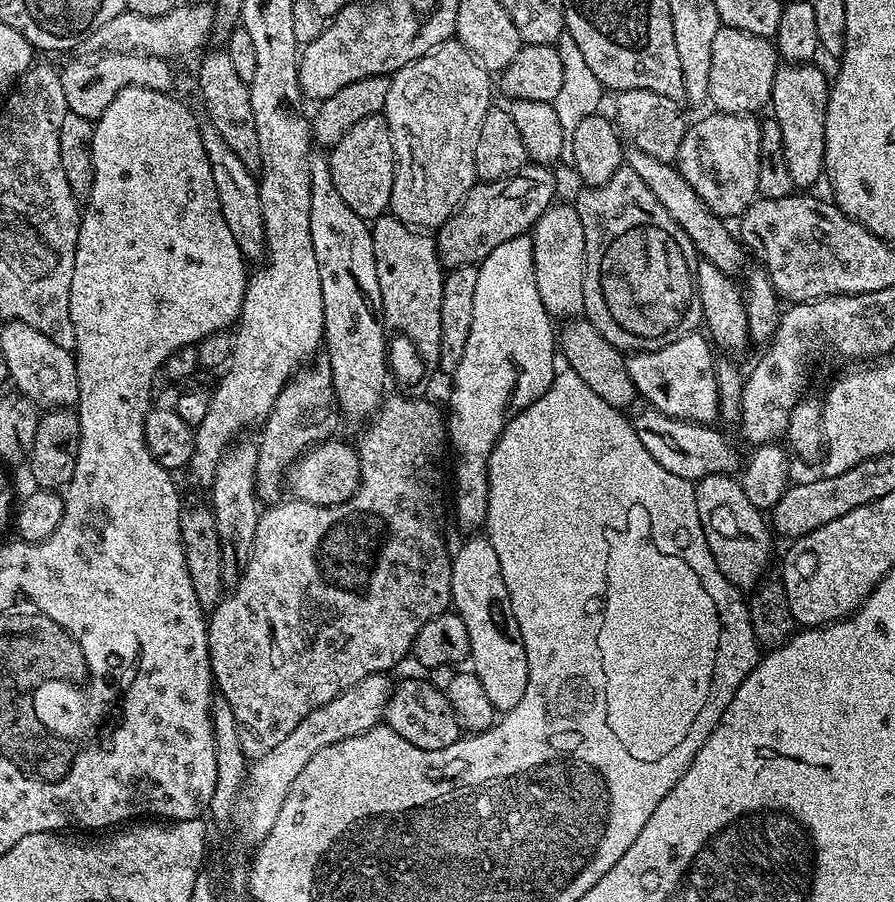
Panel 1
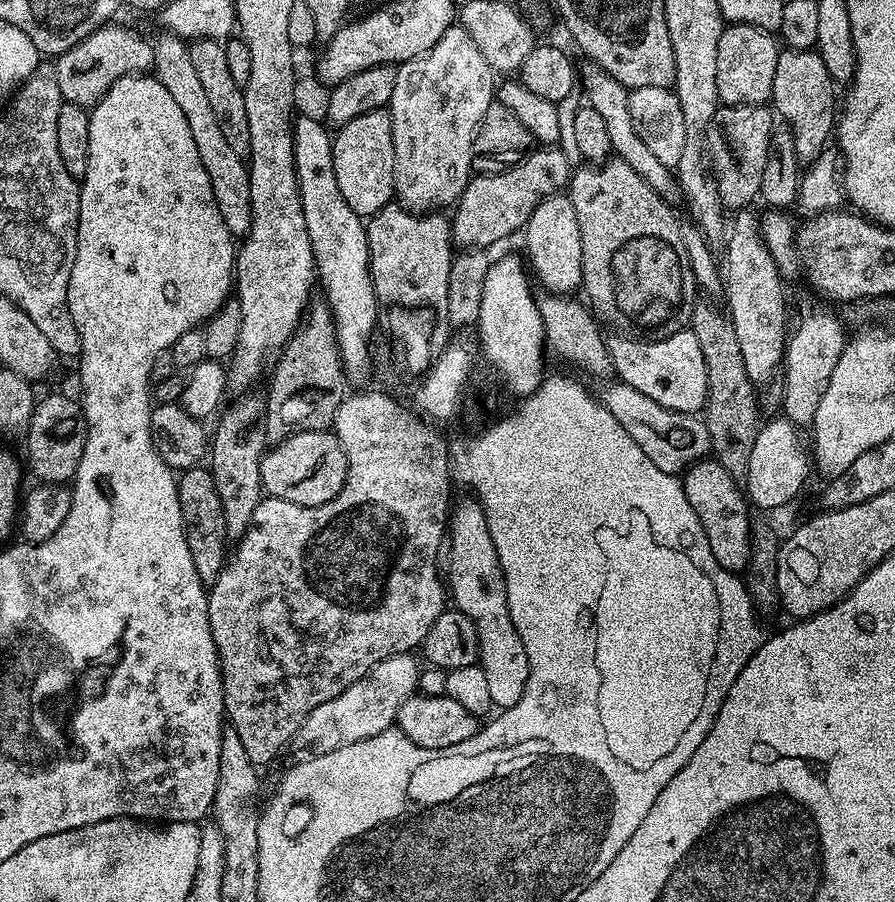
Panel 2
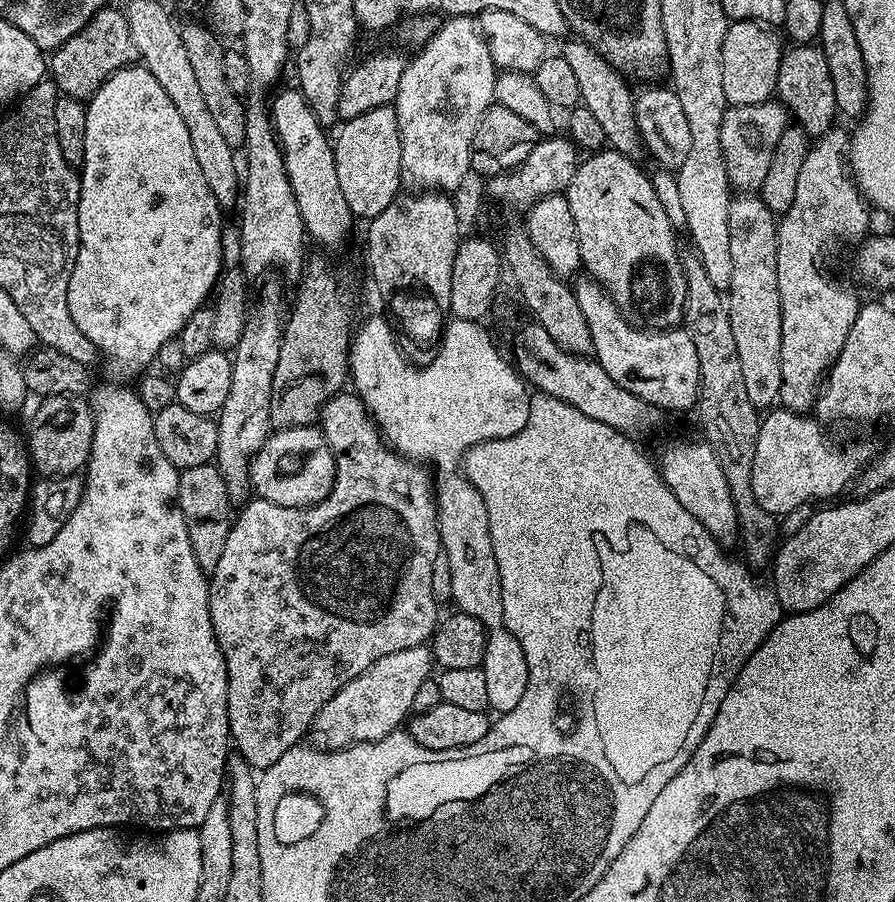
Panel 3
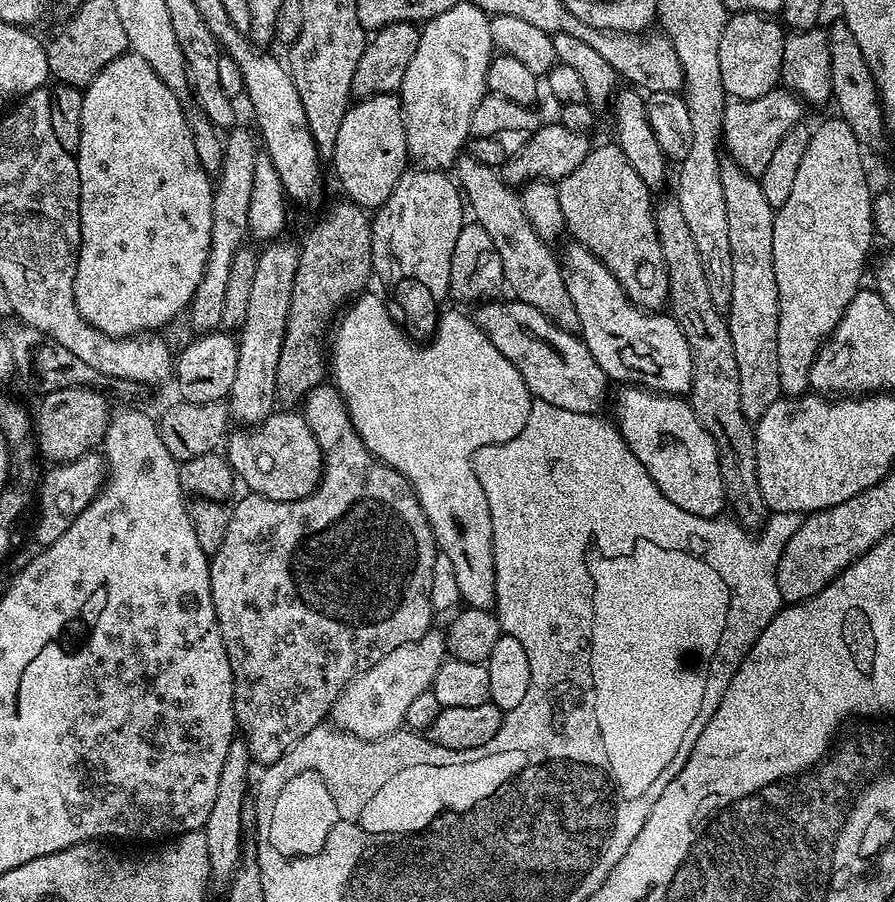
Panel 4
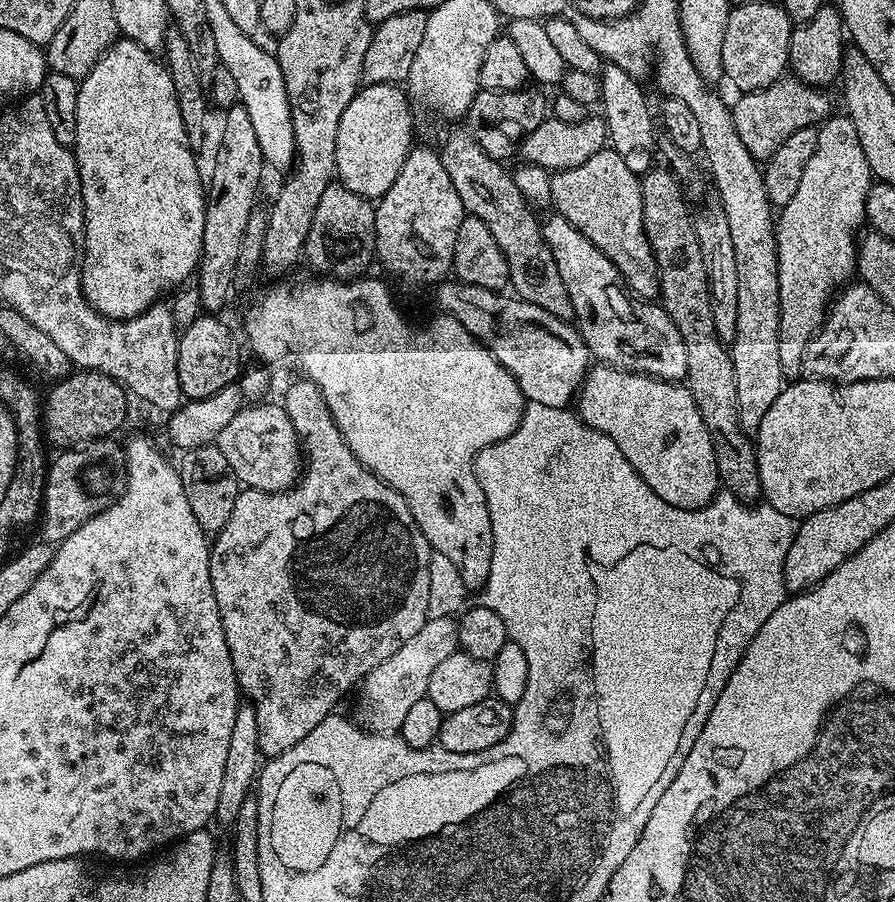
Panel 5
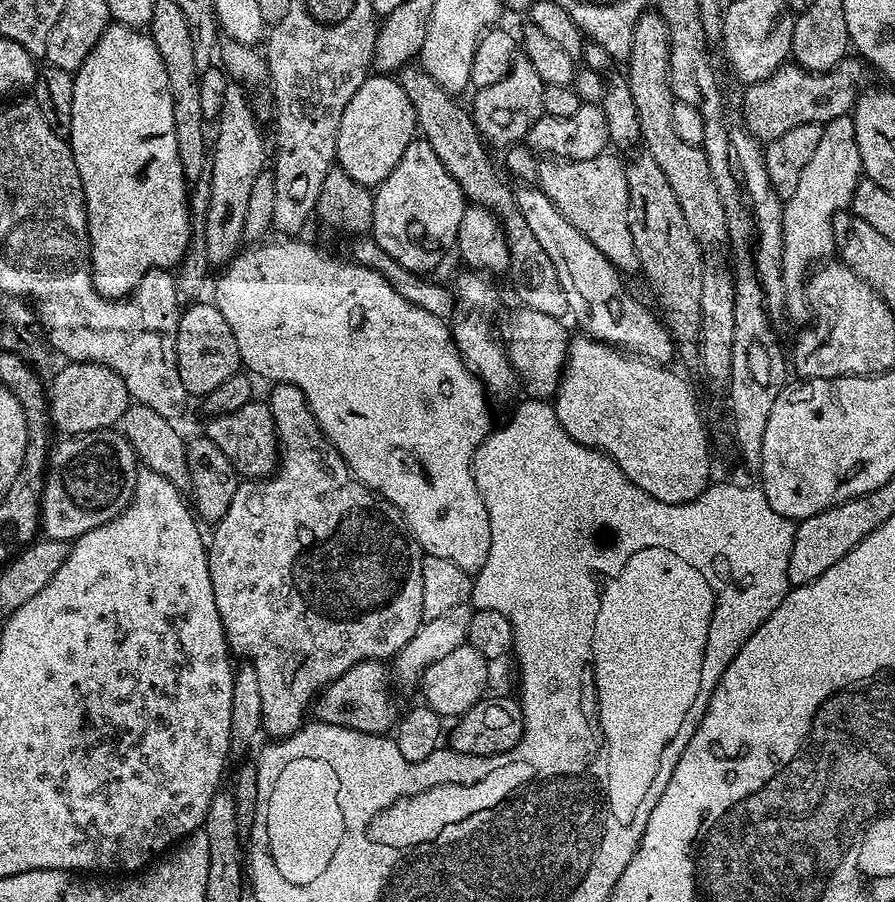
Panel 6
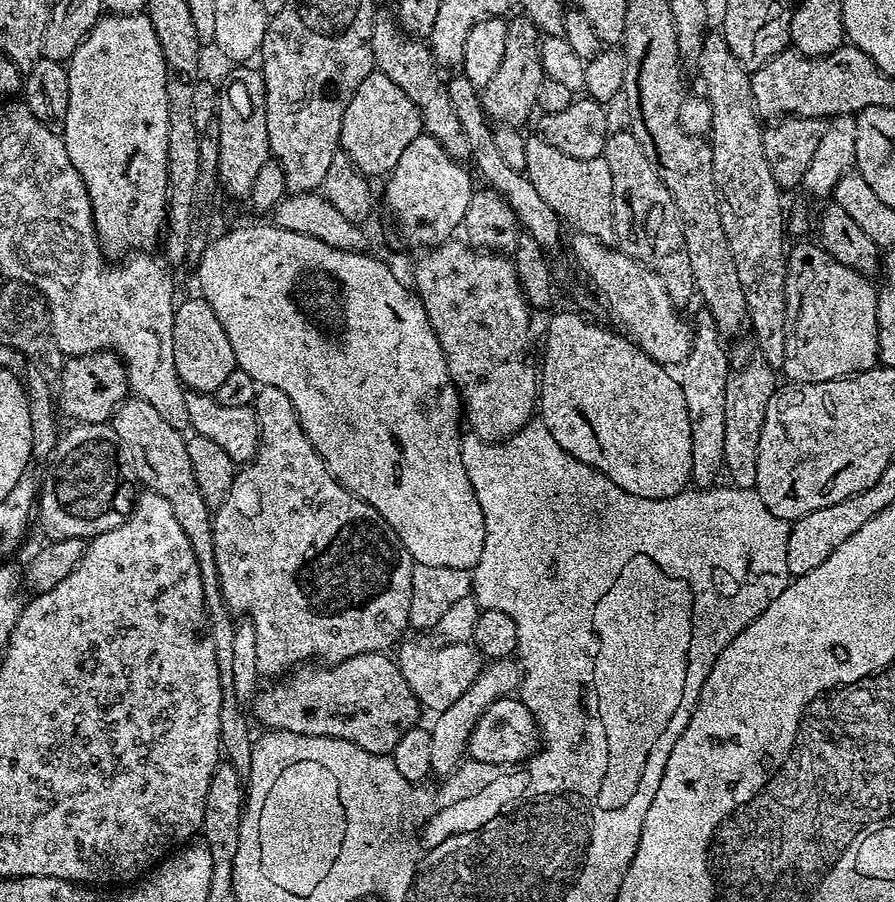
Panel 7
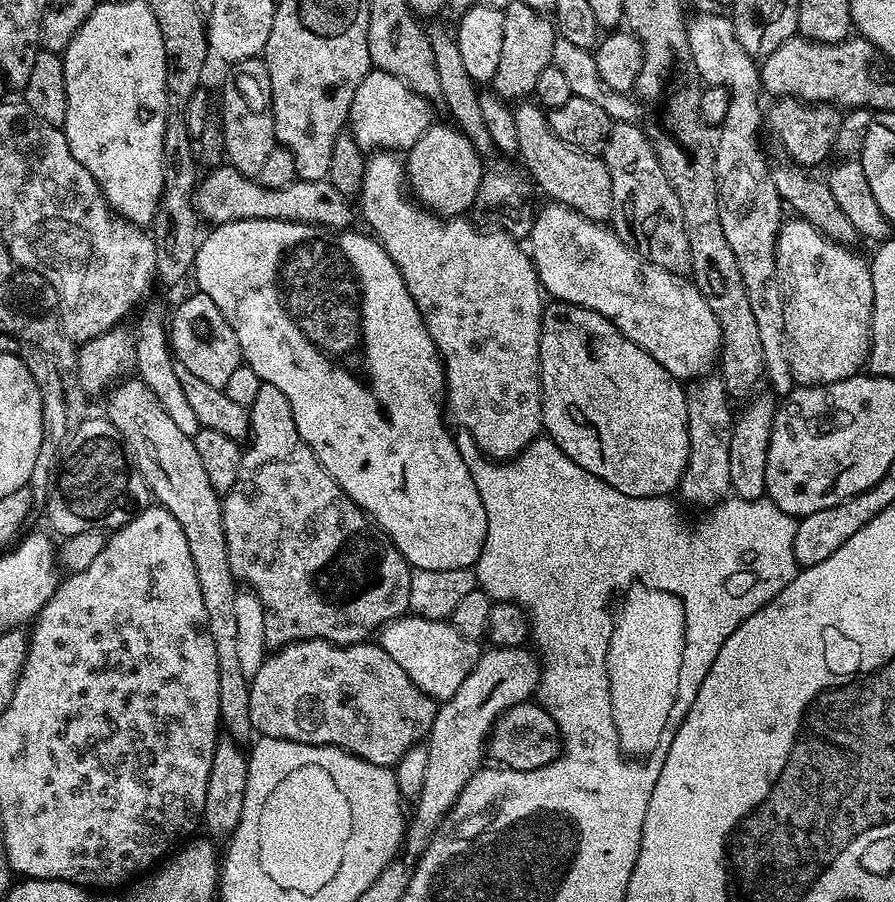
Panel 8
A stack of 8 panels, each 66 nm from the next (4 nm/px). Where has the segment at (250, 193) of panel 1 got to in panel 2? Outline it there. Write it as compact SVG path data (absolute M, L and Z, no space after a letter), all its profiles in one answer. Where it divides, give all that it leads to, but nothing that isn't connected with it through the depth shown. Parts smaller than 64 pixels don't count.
M163 35L151 41L154 75L158 82L162 82L162 86L166 86L174 102L182 106L182 114L186 114L186 123L190 126L190 135L194 137L194 146L198 146L198 158L202 158L202 166L206 166L210 174L210 186L214 190L214 202L218 202L218 214L222 214L222 222L226 222L233 237L243 238L252 225L250 174L245 157L240 156L238 150L232 149L226 142L226 137L218 126L218 118L214 118L206 89L194 71L194 62L190 62L188 44L178 36Z

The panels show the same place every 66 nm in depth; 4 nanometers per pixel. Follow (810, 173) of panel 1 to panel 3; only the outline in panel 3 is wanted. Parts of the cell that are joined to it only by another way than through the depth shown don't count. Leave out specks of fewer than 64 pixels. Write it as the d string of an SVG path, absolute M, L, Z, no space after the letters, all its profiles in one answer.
M793 43L785 47L782 62L778 66L776 96L794 117L795 123L815 138L833 127L837 119L834 82L830 82L830 66L826 66L826 54L815 43Z

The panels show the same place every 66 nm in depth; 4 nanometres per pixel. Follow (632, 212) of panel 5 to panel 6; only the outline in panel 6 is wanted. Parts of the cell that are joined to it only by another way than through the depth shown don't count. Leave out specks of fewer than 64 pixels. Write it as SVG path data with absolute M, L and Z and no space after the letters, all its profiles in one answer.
M605 154L585 160L544 158L535 183L558 206L562 218L582 230L602 254L621 273L641 271L638 250L634 250L634 238L628 225L628 187L626 186L625 161Z

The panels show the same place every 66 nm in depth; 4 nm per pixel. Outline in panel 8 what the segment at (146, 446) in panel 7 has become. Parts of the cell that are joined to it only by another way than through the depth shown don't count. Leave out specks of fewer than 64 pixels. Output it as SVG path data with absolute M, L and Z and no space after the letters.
M125 378L115 385L108 398L107 419L118 430L132 463L146 482L151 499L159 507L170 510L178 526L182 526L182 534L186 534L190 558L194 561L194 574L198 574L198 586L202 590L206 626L210 638L214 638L214 654L218 658L220 722L231 739L247 741L254 732L250 722L250 678L242 674L238 663L238 622L234 607L238 582L230 570L226 554L221 493L216 492L210 486L210 478L206 478L195 439L178 430L170 414L166 414L162 402L158 402L154 390L150 390L144 380Z

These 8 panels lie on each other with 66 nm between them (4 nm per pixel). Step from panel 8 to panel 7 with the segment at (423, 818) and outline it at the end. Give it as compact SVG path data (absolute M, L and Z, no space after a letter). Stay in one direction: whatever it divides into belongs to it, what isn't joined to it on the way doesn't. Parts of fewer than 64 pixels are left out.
M515 659L494 660L485 663L484 669L480 674L474 686L454 702L445 712L439 713L434 722L431 721L432 729L432 747L430 753L430 762L432 763L432 772L437 777L443 778L449 776L455 768L460 767L468 751L468 739L482 714L490 707L495 700L501 700L503 696L511 696L520 687L520 665Z

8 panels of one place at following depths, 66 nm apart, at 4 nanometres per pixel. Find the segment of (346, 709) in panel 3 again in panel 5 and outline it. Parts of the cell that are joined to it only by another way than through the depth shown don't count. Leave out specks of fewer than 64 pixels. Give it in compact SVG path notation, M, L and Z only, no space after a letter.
M451 616L429 617L422 630L410 638L410 642L398 646L398 650L394 650L386 662L378 662L378 666L374 666L374 670L370 670L370 674L360 681L360 701L356 704L355 723L370 732L399 733L406 713L412 709L414 702L427 697L430 674L434 674L435 668L459 648L459 623Z

